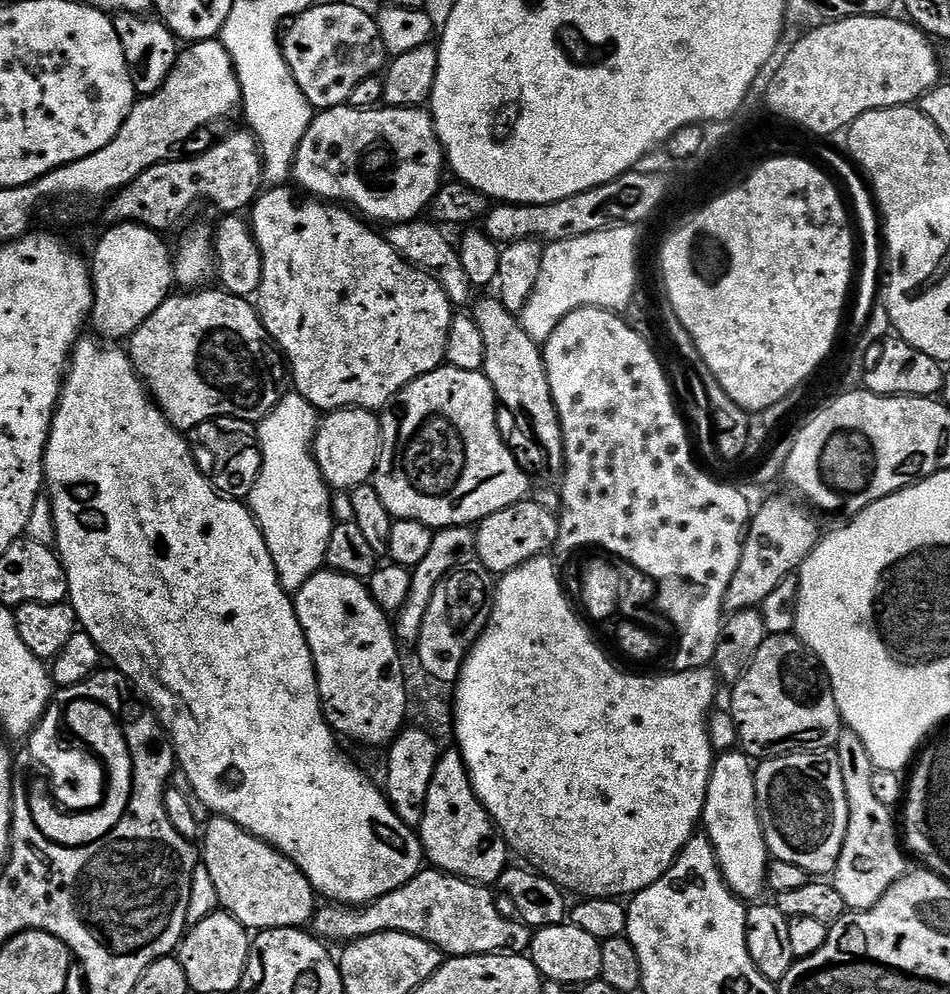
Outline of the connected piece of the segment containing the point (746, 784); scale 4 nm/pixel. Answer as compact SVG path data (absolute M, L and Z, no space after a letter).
M743 751L715 757L708 779L702 828L716 851L716 863L728 888L745 902L751 902L768 883L770 853L756 808L756 768Z

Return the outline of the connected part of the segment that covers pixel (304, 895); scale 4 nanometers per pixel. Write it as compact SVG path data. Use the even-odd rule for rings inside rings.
M213 815L211 819L204 832L202 866L214 881L219 907L253 933L311 925L318 893L295 862L225 816Z

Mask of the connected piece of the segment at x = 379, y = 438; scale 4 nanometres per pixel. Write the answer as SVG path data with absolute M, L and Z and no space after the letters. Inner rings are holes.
M337 408L329 411L316 429L314 445L320 473L329 489L348 494L352 489L369 483L375 477L383 442L382 420L375 411L367 408Z

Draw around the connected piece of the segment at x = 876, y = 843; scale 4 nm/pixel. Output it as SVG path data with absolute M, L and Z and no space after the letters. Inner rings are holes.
M850 730L841 731L834 751L842 766L842 784L846 786L842 799L848 803L846 842L838 858L834 883L838 894L842 894L845 909L865 912L876 905L893 882L904 875L906 852L898 835L897 821L896 824L892 821L893 809L882 806L874 794L872 759L870 754L866 754L866 746L862 746L862 738Z

